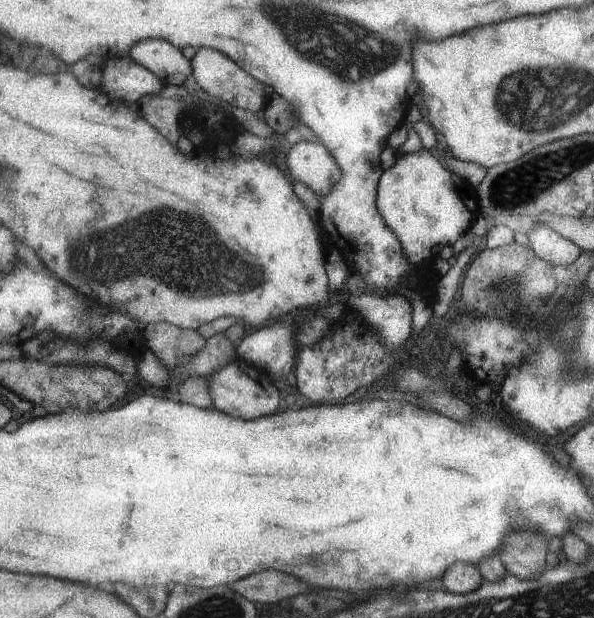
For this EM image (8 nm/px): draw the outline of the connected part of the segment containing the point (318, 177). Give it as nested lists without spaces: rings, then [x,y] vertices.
[[[301,140],[286,156],[291,177],[308,187],[317,197],[324,196],[342,176],[334,156],[319,141]]]

